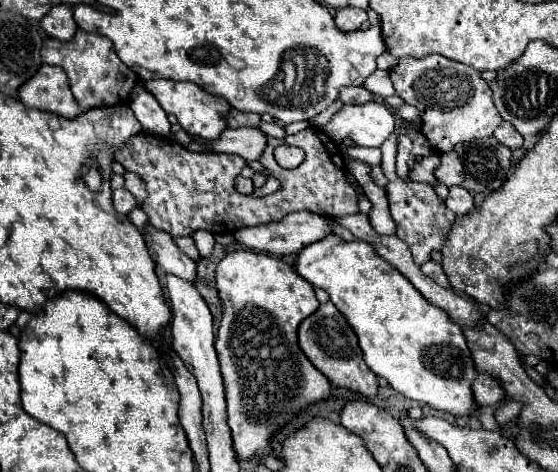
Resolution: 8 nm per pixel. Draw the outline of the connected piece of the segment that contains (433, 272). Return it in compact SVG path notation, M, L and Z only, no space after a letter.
M428 261L426 265L422 265L422 271L424 271L424 273L426 273L426 275L436 283L436 285L450 289L450 281L448 281L448 277L446 277L446 273L444 273L444 269L442 269L440 263Z

